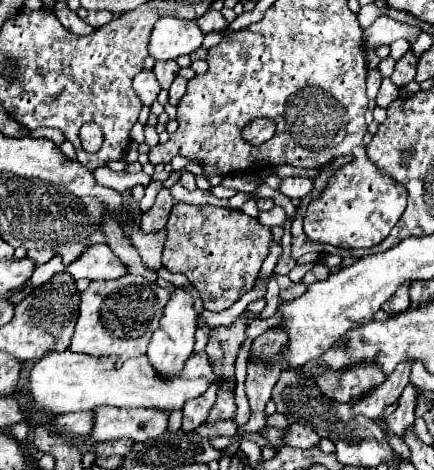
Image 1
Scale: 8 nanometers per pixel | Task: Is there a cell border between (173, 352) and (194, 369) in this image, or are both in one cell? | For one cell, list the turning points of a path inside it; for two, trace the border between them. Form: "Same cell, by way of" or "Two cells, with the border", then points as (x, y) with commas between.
Two cells, with the border (174, 378), (176, 375), (180, 374), (180, 371), (183, 371), (184, 363), (187, 363), (188, 357), (190, 357), (190, 355), (195, 351)

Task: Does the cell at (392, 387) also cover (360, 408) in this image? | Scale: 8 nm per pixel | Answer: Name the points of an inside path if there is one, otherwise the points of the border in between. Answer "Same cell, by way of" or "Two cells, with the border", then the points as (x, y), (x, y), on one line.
Same cell, by way of (380, 404)

